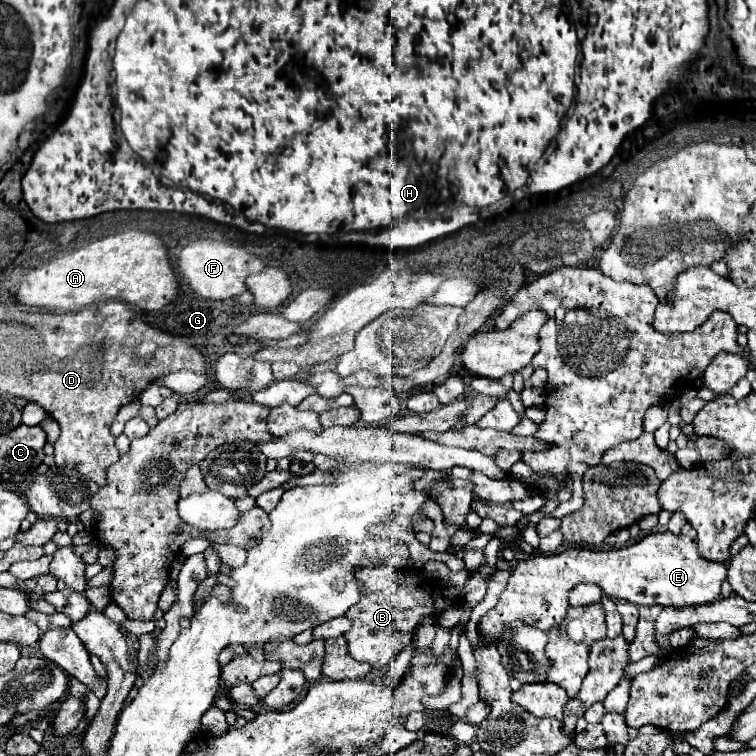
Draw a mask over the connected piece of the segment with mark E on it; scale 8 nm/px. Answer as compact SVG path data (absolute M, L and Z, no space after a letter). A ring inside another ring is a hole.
M658 531L650 533L638 543L624 547L624 549L610 549L610 551L592 551L592 549L566 549L558 555L536 555L526 561L518 561L518 567L510 575L510 583L506 585L500 603L490 609L482 617L482 633L486 641L496 643L500 633L504 633L506 623L524 621L528 625L536 625L544 631L550 631L552 627L560 625L560 621L566 617L568 609L568 593L580 585L580 583L594 583L598 585L606 595L618 601L630 601L636 605L662 605L662 607L680 607L680 605L702 605L716 601L720 597L720 585L726 581L726 563L716 563L704 559L698 549L696 541L688 535L674 535L670 531Z

